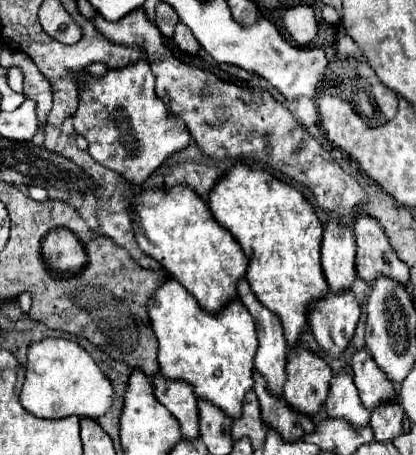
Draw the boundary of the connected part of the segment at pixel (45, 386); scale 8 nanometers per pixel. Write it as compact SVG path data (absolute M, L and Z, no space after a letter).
M44 339L28 347L26 381L20 393L20 403L32 415L44 419L62 419L70 415L96 419L110 409L112 393L112 383L76 341Z

